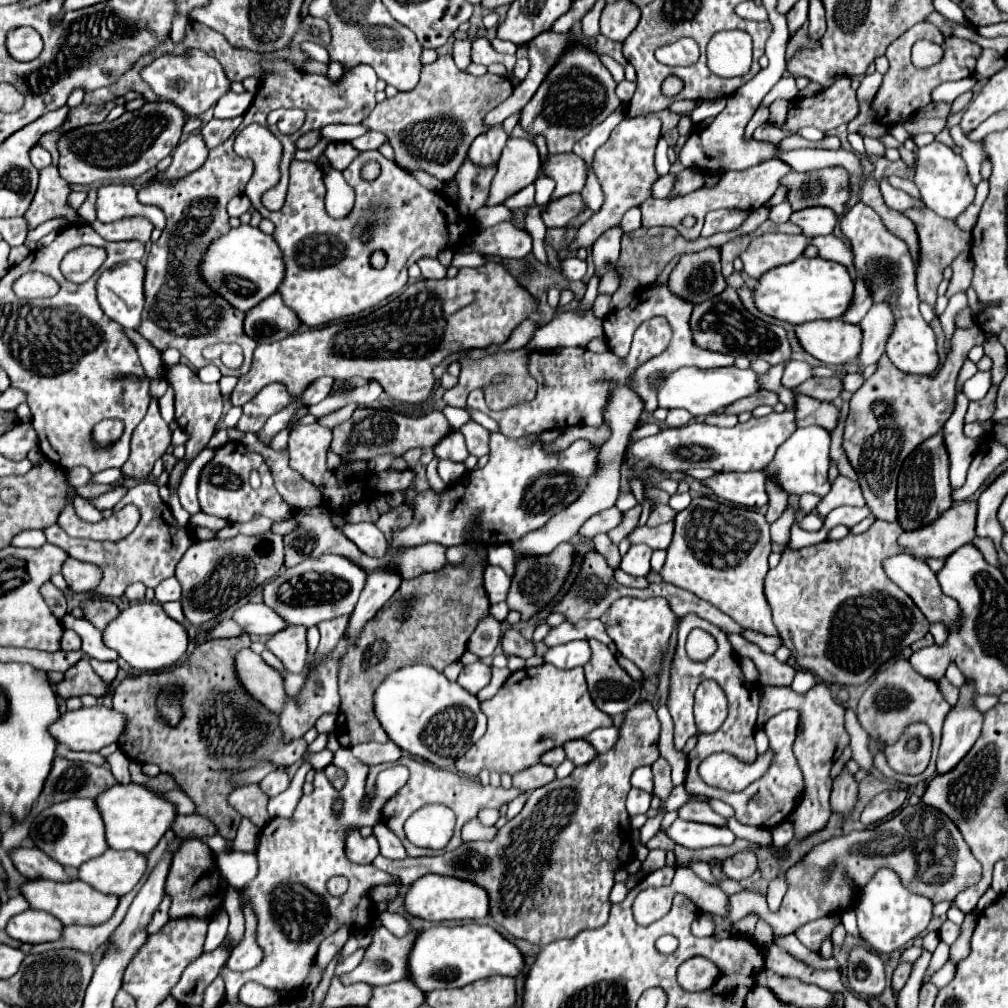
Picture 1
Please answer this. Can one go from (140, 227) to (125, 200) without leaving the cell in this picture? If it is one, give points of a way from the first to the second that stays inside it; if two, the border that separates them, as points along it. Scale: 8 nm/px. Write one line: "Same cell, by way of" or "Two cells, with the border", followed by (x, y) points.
Two cells, with the border (97, 220), (100, 220), (102, 223), (113, 223), (114, 221), (119, 221), (120, 219), (126, 217), (144, 216), (147, 217), (154, 224), (155, 228)

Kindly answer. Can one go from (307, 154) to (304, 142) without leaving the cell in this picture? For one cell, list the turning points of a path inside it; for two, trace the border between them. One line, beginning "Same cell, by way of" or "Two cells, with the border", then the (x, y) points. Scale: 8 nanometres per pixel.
Two cells, with the border (297, 149), (310, 149), (314, 147), (322, 137)

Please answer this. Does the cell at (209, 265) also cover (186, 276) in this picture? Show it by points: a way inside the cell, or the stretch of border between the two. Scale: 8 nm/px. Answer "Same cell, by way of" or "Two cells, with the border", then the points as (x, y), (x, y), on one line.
Two cells, with the border (214, 238), (205, 248), (204, 254), (201, 254), (197, 270), (201, 280), (211, 289), (211, 292), (216, 293)

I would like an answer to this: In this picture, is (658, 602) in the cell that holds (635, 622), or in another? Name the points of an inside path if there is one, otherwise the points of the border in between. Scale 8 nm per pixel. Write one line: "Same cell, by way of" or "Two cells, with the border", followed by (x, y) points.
Same cell, by way of (651, 616)

